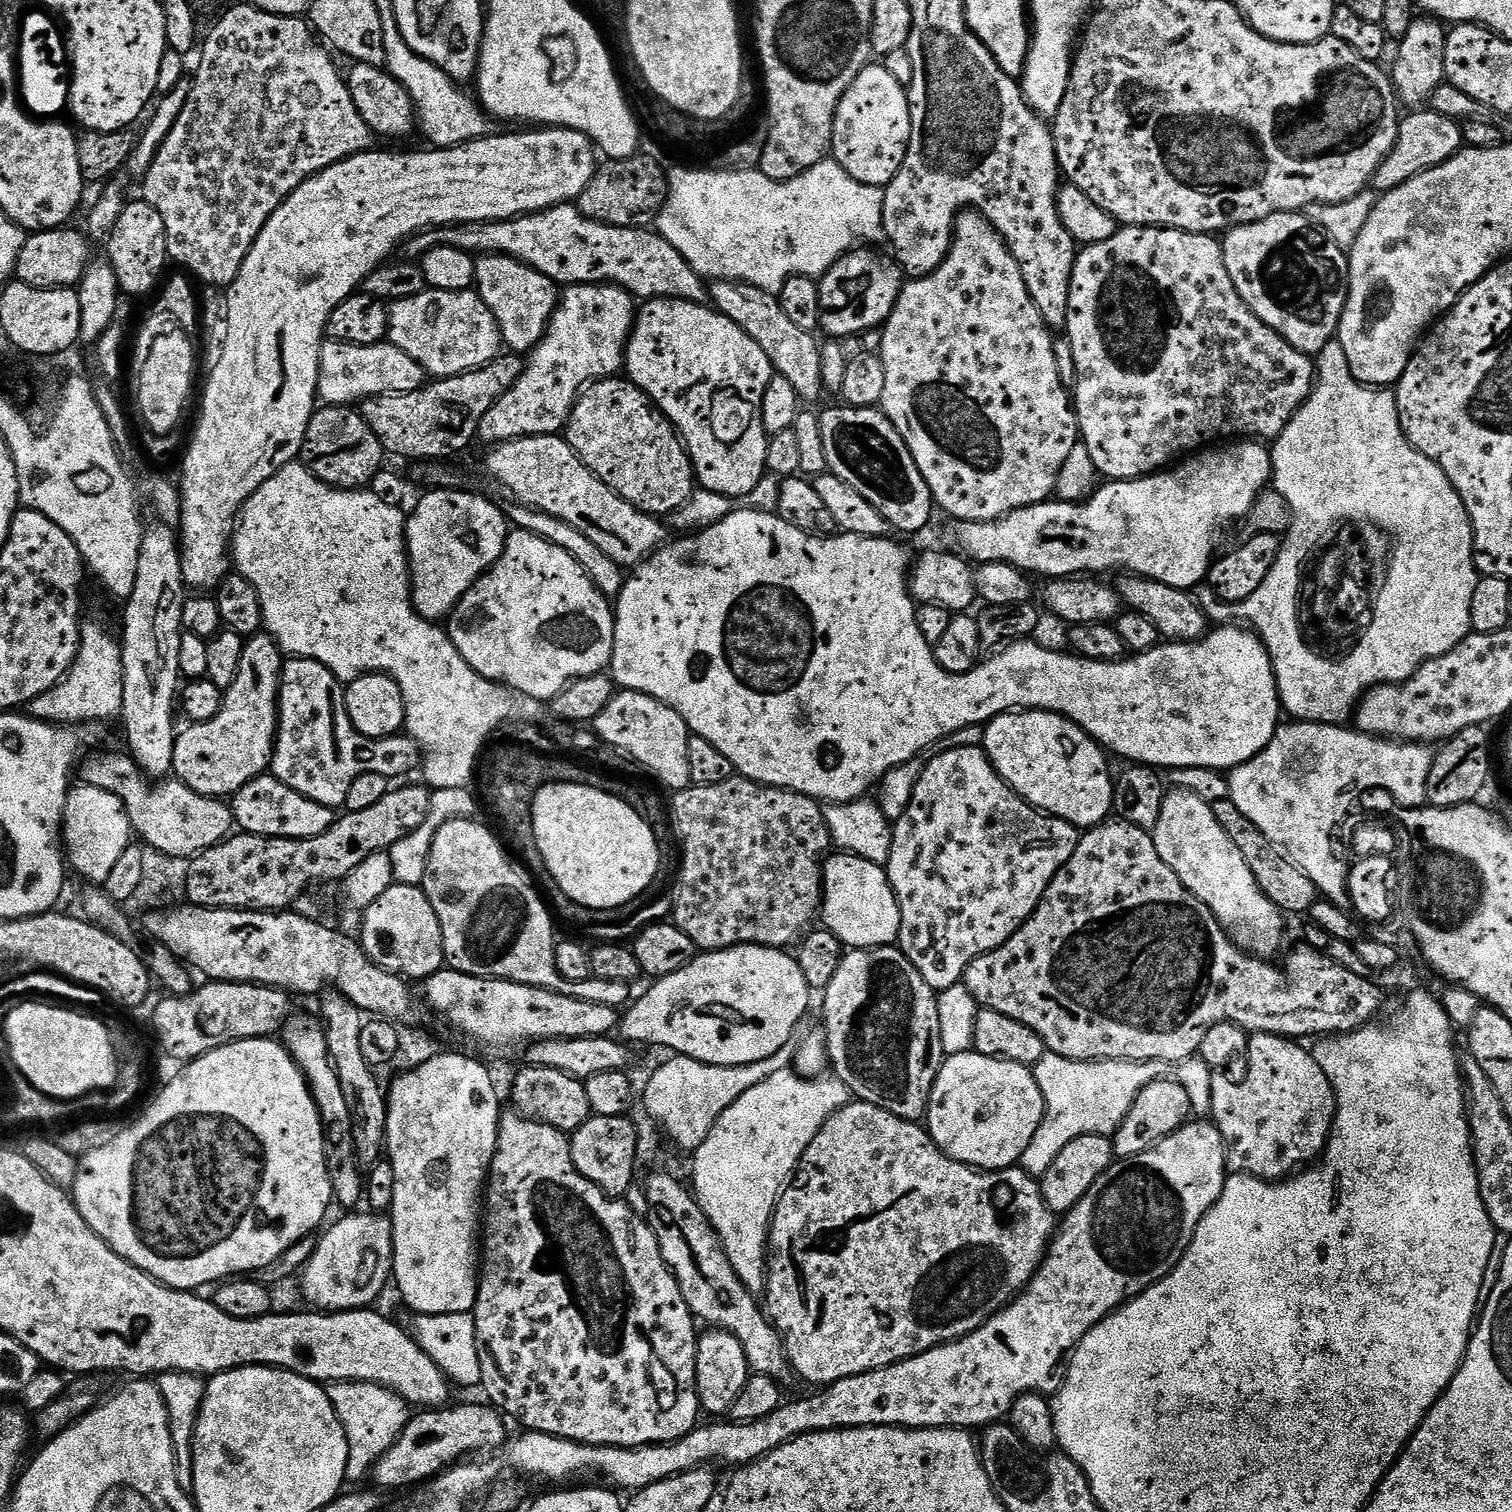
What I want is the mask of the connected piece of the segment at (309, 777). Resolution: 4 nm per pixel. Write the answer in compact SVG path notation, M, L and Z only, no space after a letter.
M288 658L280 669L280 691L278 693L278 715L276 717L276 746L272 750L271 775L276 776L290 790L318 802L333 810L344 808L350 782L362 774L382 774L389 778L404 776L412 767L419 765L422 752L415 740L407 734L384 736L381 740L371 740L353 728L348 713L344 711L344 697L339 693L342 684L333 673L322 666L322 662Z

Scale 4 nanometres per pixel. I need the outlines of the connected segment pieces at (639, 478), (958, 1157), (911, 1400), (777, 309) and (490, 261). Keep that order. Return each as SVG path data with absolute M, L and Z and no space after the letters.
M627 379L595 381L572 407L566 439L603 484L640 512L668 518L692 497L694 473L683 440L648 395Z
M973 1050L945 1059L928 1099L926 1131L950 1159L977 1170L999 1170L1019 1165L1026 1146L1038 1134L1043 1117L1042 1090L1038 1090L1035 1071L1029 1065L983 1056Z
M1195 1122L1183 1124L1174 1134L1162 1138L1162 1142L1158 1142L1154 1147L1142 1154L1113 1159L1112 1165L1100 1175L1098 1182L1094 1182L1094 1186L1090 1186L1090 1190L1086 1190L1086 1194L1082 1199L1059 1221L1044 1259L1041 1260L1039 1268L1036 1269L1036 1273L1032 1275L1032 1280L1026 1285L1023 1292L1011 1304L1007 1304L995 1316L990 1317L982 1327L974 1330L968 1336L964 1336L961 1340L952 1340L948 1344L939 1344L937 1348L931 1348L922 1354L911 1356L902 1362L879 1368L873 1372L863 1372L857 1376L842 1378L838 1382L827 1385L823 1390L813 1391L816 1392L813 1396L804 1396L801 1400L790 1401L789 1404L788 1401L781 1403L778 1410L766 1414L766 1418L761 1420L727 1422L728 1424L708 1422L712 1424L706 1425L705 1428L697 1426L680 1440L672 1440L668 1444L644 1444L641 1448L610 1448L599 1444L576 1444L572 1440L563 1440L557 1436L525 1431L520 1434L524 1436L518 1437L517 1440L512 1438L507 1441L508 1464L514 1471L521 1472L521 1474L516 1473L521 1477L541 1476L544 1480L568 1480L571 1476L584 1476L587 1472L590 1472L594 1476L605 1476L609 1480L609 1482L607 1481L609 1485L617 1484L617 1486L612 1485L617 1489L632 1488L631 1490L639 1490L646 1486L654 1486L654 1482L662 1482L671 1476L677 1476L701 1466L711 1465L713 1463L711 1460L717 1460L720 1464L736 1464L735 1466L754 1464L766 1454L770 1454L778 1446L782 1446L807 1432L833 1432L835 1428L963 1428L965 1430L983 1430L990 1424L1003 1421L1007 1417L1008 1411L1014 1406L1014 1402L1022 1394L1027 1392L1055 1394L1059 1392L1062 1383L1062 1365L1065 1363L1066 1357L1076 1351L1076 1347L1080 1345L1084 1335L1098 1322L1106 1319L1111 1312L1116 1311L1121 1304L1145 1292L1151 1284L1157 1284L1160 1279L1170 1275L1176 1269L1176 1263L1181 1260L1184 1252L1190 1246L1202 1218L1212 1209L1214 1202L1222 1194L1226 1179L1226 1149L1222 1134L1211 1122L1196 1123L1200 1124L1195 1124Z
M717 280L710 288L710 304L716 311L730 318L730 322L742 326L742 330L746 330L746 334L750 334L750 338L762 346L766 358L770 358L773 373L786 378L786 382L794 386L794 394L798 394L801 401L816 400L825 395L822 386L821 345L816 342L817 337L794 326L794 322L786 318L779 299L773 293L734 280Z
M484 254L476 260L476 279L474 291L480 296L482 302L490 310L494 322L500 328L500 339L505 345L508 344L513 353L528 354L539 344L544 337L544 331L548 328L550 318L556 309L558 299L558 285L550 278L546 278L538 270L528 267L521 260L515 260L512 256L498 256L495 254Z

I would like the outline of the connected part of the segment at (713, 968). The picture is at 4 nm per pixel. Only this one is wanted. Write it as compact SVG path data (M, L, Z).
M739 944L720 952L698 954L689 964L682 966L682 970L661 976L653 984L656 985L649 992L642 993L640 1000L631 1001L625 1016L623 1013L618 1024L619 1035L633 1045L661 1044L669 1048L669 1053L694 1058L714 1068L762 1062L762 1058L770 1058L778 1054L782 1046L792 1044L792 1035L800 1019L807 1014L808 1003L814 996L806 978L802 978L795 955L778 948L764 948L760 944Z

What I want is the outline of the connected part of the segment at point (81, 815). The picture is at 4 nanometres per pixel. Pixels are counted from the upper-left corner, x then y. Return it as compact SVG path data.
M81 783L73 787L64 803L62 844L66 849L66 860L80 876L85 876L93 885L102 886L118 858L133 843L134 833L128 811L110 790Z

